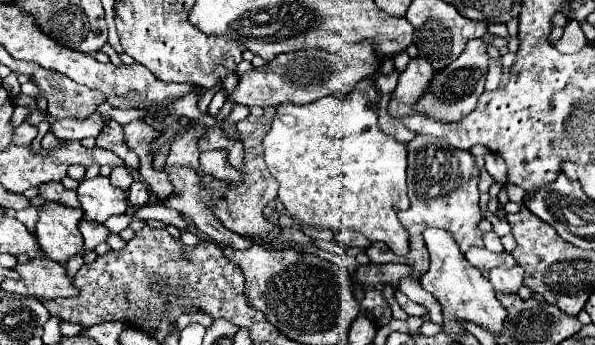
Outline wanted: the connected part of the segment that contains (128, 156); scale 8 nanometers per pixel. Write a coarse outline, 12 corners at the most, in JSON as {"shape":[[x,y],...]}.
{"shape":[[110,121],[96,145],[116,153],[126,167],[138,171],[138,157],[126,145],[118,121]]}

